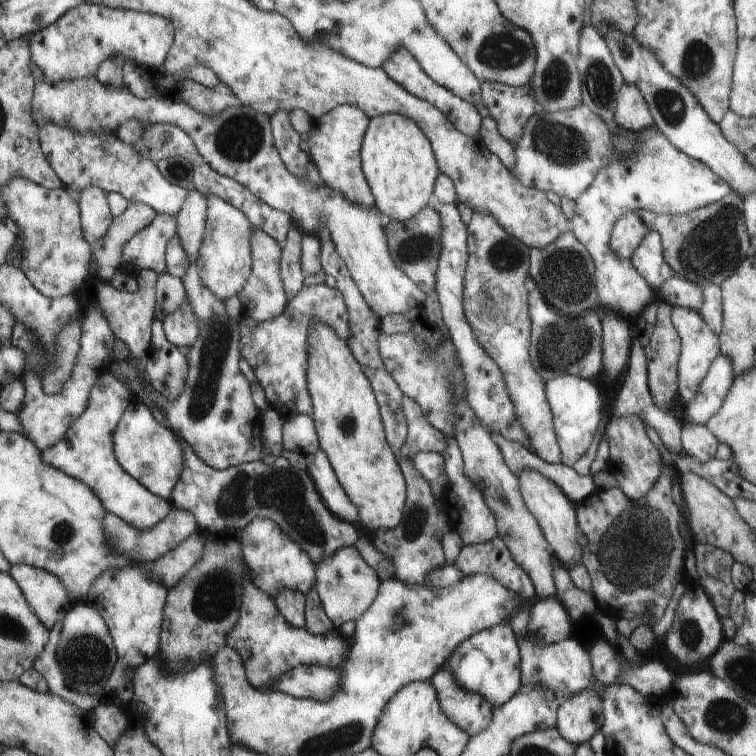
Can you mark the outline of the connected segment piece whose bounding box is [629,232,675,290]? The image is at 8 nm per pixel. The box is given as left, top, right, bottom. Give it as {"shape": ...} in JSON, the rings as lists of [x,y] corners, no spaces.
{"shape":[[[649,232],[629,258],[633,262],[633,268],[647,280],[653,290],[659,290],[669,278],[675,276],[671,266],[665,262],[661,242],[663,238],[659,232]]]}

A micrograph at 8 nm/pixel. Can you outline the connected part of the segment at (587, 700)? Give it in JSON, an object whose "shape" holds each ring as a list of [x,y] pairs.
{"shape":[[[583,690],[567,700],[561,700],[557,710],[555,730],[563,740],[579,746],[589,742],[597,730],[601,730],[603,714],[601,714],[601,698],[595,690]]]}

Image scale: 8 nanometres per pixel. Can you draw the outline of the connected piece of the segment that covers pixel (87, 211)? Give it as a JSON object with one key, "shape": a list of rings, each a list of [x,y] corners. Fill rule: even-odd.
{"shape":[[[87,186],[81,198],[83,208],[83,230],[91,244],[103,240],[115,226],[115,218],[109,206],[109,190],[101,186]]]}

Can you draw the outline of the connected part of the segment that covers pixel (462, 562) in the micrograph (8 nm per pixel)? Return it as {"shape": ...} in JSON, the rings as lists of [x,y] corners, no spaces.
{"shape":[[[493,538],[481,544],[463,546],[455,566],[465,574],[487,574],[495,582],[501,582],[507,590],[515,592],[523,600],[537,600],[531,578],[521,570],[517,562],[513,562],[507,546],[501,538]]]}

